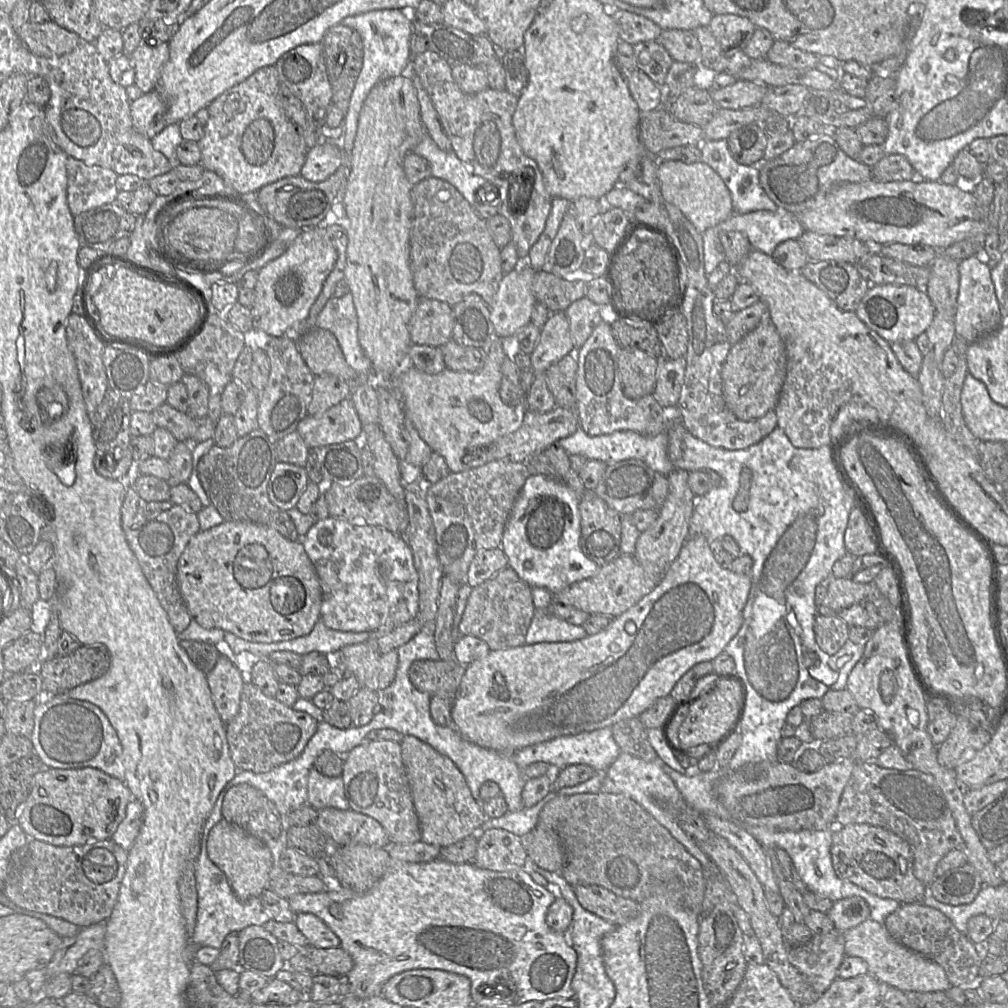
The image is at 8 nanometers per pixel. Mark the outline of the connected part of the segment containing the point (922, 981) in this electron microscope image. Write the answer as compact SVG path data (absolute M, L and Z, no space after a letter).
M869 918L843 934L845 955L866 961L868 973L884 984L905 992L945 992L952 986L938 963L903 946L888 933L884 924Z

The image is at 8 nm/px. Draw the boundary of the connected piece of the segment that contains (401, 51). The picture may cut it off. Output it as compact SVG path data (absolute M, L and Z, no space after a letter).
M401 9L373 10L363 14L344 18L340 24L356 30L362 37L364 58L361 72L356 80L343 126L344 133L339 142L345 155L350 155L353 148L361 108L371 89L379 82L399 76L411 60L409 40L412 34L412 11Z

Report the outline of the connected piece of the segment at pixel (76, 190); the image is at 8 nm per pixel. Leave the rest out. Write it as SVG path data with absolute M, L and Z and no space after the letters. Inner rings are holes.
M68 156L66 172L67 204L73 216L116 200L119 192L116 187L118 174L111 169L98 165L87 165L81 160Z

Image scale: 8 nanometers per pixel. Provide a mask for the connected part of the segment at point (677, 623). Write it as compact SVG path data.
M703 535L689 536L679 555L665 571L661 581L638 603L619 616L612 617L609 625L595 635L572 642L540 642L523 644L509 649L490 650L484 657L466 665L465 673L456 691L451 710L453 727L469 742L498 753L513 753L527 746L545 742L560 736L576 735L605 727L615 723L639 717L655 700L669 695L675 683L692 666L704 661L712 661L724 651L727 643L736 635L743 621L743 609L751 588L751 577L738 574L729 568L723 568L714 558L709 542Z

